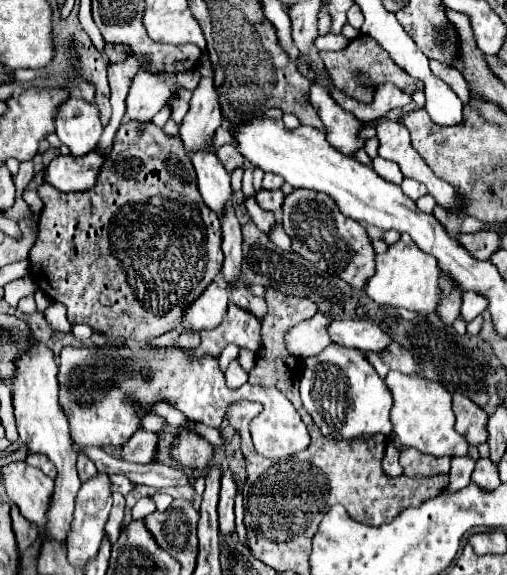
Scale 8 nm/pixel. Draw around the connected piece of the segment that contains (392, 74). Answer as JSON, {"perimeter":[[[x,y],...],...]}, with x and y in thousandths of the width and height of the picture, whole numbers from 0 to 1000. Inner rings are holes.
{"perimeter":[[[710,59],[706,66],[690,70],[690,77],[686,77],[679,87],[671,87],[671,90],[631,90],[631,101],[635,101],[635,108],[639,108],[643,122],[647,122],[647,129],[655,132],[659,150],[663,150],[667,157],[682,160],[682,163],[698,163],[698,129],[702,129],[702,125],[726,129],[726,132],[738,139],[738,146],[773,143],[773,146],[781,146],[781,150],[785,150],[793,160],[801,160],[801,163],[817,163],[821,157],[836,153],[836,143],[828,143],[828,139],[805,132],[805,129],[769,101],[769,94],[765,94],[757,83],[750,83],[750,80],[742,77],[742,70],[734,70],[734,66],[722,63],[722,59]]]}

